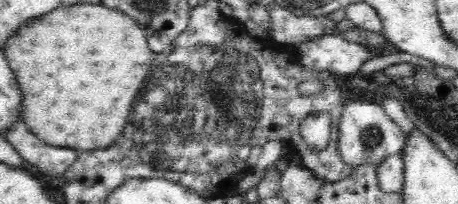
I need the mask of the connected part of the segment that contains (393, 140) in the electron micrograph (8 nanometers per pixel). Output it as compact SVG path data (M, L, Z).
M347 98L342 109L338 125L338 152L341 159L357 167L363 163L379 165L385 157L403 151L407 139L406 133L384 110L382 104L375 104L367 98Z

